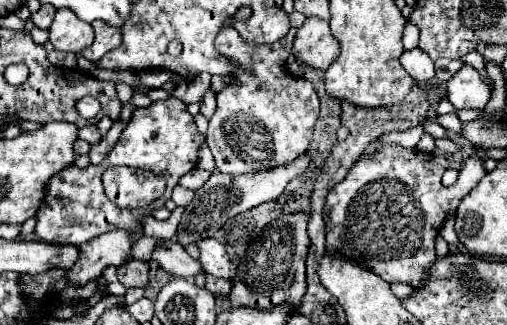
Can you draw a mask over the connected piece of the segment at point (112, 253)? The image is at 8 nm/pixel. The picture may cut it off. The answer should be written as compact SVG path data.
M115 230L93 238L81 246L83 254L79 254L79 262L67 272L71 282L85 286L91 278L97 278L107 266L123 266L131 258L131 234L127 230Z

